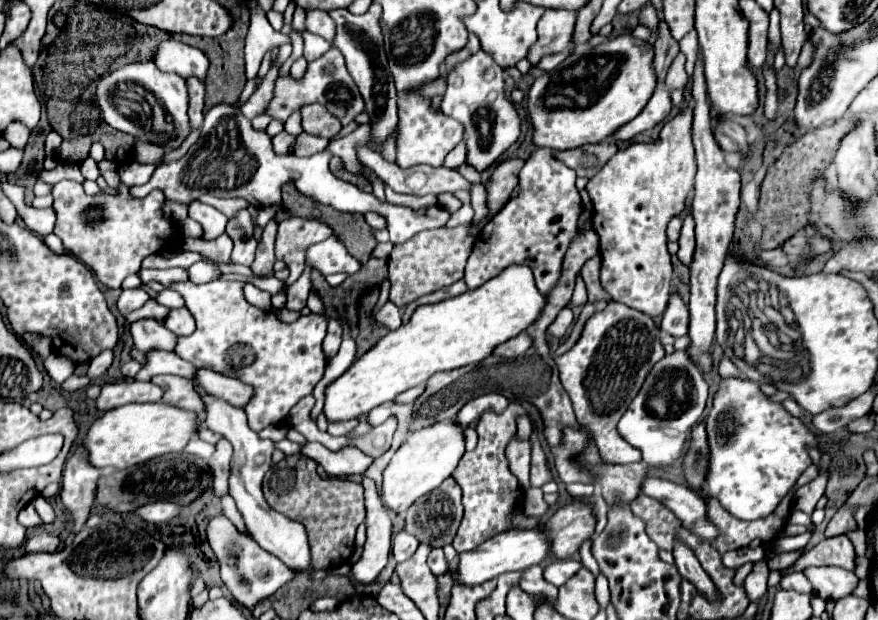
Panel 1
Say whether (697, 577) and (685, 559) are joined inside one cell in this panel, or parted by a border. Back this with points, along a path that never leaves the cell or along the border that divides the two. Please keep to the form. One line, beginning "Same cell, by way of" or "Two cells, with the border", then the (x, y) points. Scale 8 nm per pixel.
Same cell, by way of (690, 561)

